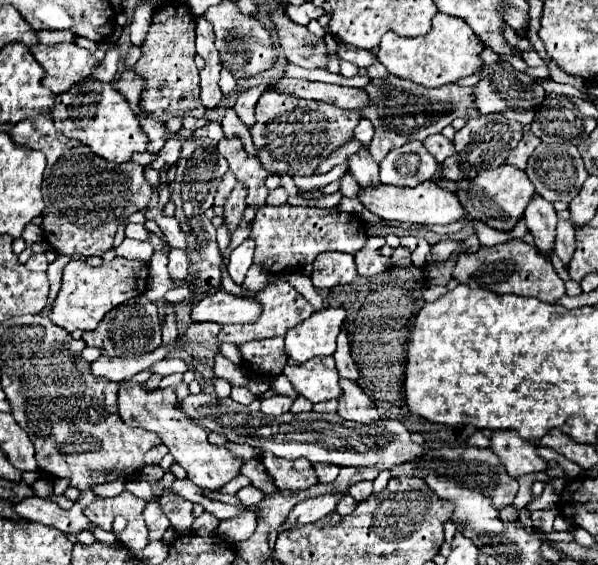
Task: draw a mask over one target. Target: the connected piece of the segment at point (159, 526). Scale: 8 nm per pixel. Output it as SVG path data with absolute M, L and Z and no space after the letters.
M153 498L153 502L147 502L147 506L143 510L143 518L145 518L147 528L149 528L149 538L161 540L163 532L169 528L169 520L159 504L159 498Z

